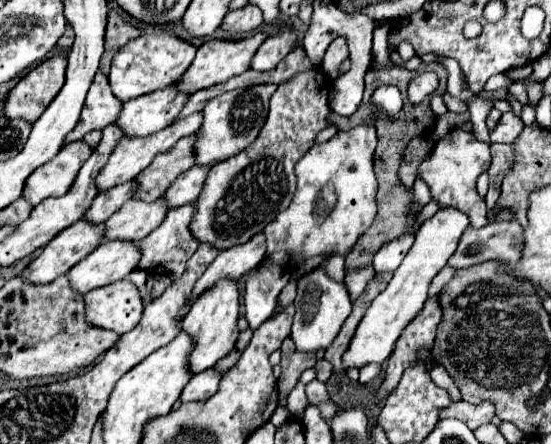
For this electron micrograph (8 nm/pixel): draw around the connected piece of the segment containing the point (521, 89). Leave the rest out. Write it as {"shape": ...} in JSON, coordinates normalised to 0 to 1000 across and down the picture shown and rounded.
{"shape":[[[946,182],[927,187],[927,191],[924,191],[924,214],[927,214],[931,223],[938,223],[946,236],[967,236],[967,232],[960,232],[960,223],[956,223],[953,191],[956,191],[956,187],[946,187]]]}

